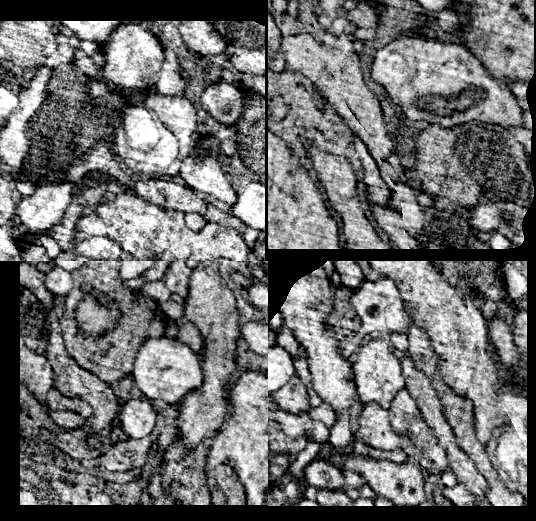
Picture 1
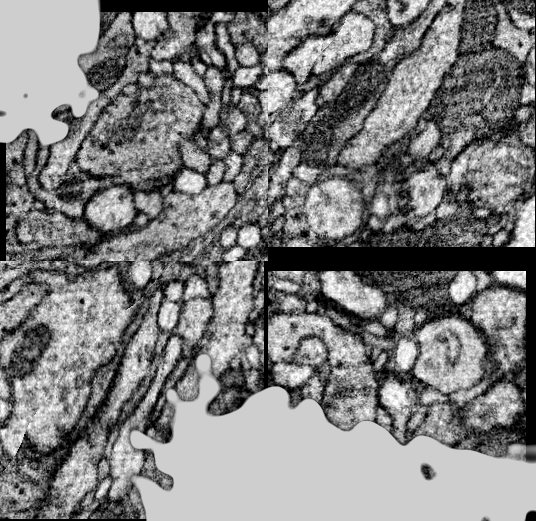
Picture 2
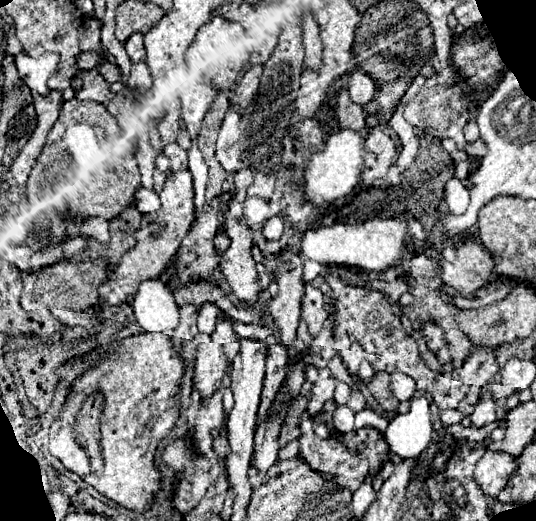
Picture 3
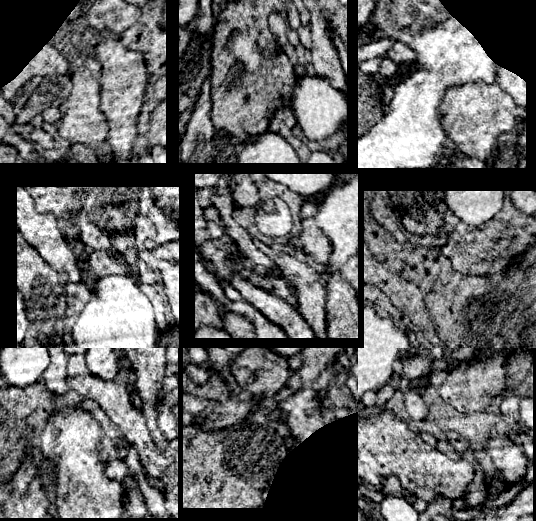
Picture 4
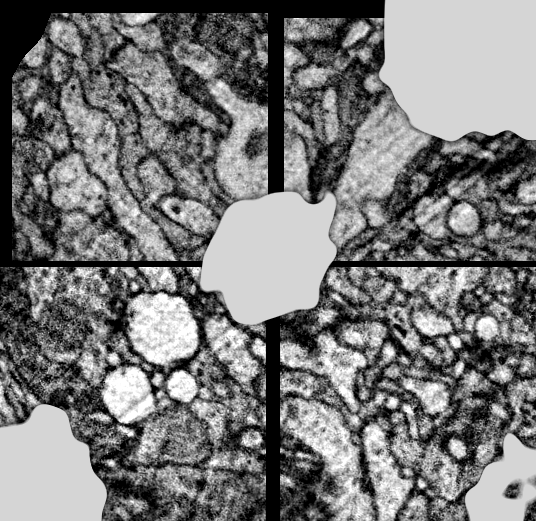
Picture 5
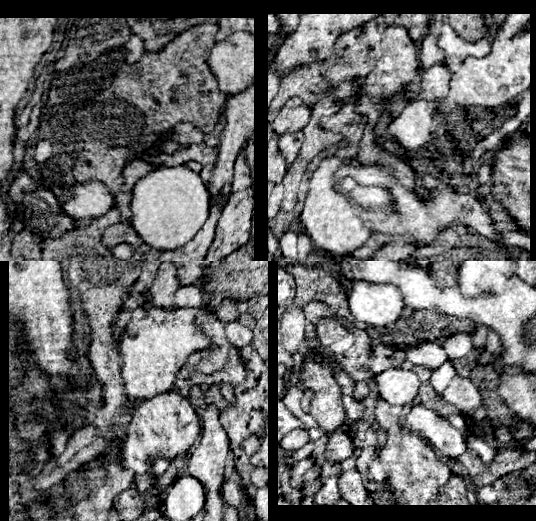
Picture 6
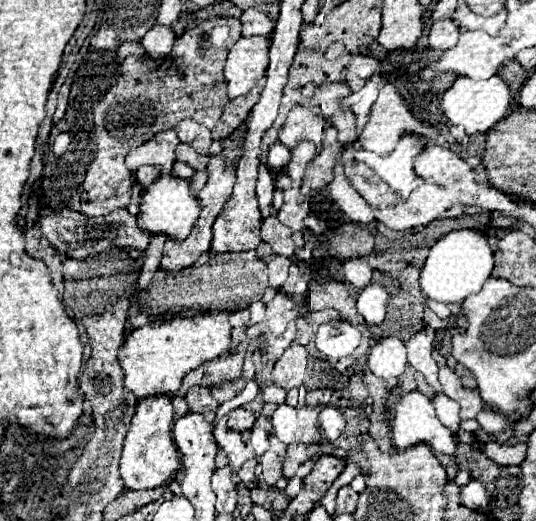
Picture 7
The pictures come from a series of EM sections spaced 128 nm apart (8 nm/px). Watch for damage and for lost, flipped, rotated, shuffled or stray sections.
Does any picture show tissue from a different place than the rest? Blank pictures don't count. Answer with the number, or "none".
none

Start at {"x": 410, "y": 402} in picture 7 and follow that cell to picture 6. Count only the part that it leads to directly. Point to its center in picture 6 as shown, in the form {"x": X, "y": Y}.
{"x": 451, "y": 443}

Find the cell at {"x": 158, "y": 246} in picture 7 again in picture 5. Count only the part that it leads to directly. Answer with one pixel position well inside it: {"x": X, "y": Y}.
{"x": 303, "y": 383}

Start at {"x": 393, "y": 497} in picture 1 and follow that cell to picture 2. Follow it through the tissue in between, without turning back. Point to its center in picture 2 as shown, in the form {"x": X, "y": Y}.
{"x": 241, "y": 141}

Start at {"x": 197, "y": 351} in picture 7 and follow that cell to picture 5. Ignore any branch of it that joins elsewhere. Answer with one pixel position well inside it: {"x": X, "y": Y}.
{"x": 321, "y": 429}

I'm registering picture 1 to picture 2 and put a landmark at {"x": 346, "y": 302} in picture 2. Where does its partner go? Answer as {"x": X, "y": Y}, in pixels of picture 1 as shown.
{"x": 55, "y": 208}

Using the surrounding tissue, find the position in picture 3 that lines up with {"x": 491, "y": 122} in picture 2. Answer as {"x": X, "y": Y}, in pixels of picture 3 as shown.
{"x": 413, "y": 66}

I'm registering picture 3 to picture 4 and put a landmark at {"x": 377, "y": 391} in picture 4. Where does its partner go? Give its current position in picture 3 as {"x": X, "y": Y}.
{"x": 375, "y": 273}

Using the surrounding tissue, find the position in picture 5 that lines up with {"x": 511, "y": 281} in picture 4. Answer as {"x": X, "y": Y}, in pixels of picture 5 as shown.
{"x": 194, "y": 469}

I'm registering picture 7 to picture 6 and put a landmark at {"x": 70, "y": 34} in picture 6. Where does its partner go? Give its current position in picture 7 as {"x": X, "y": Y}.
{"x": 104, "y": 18}

